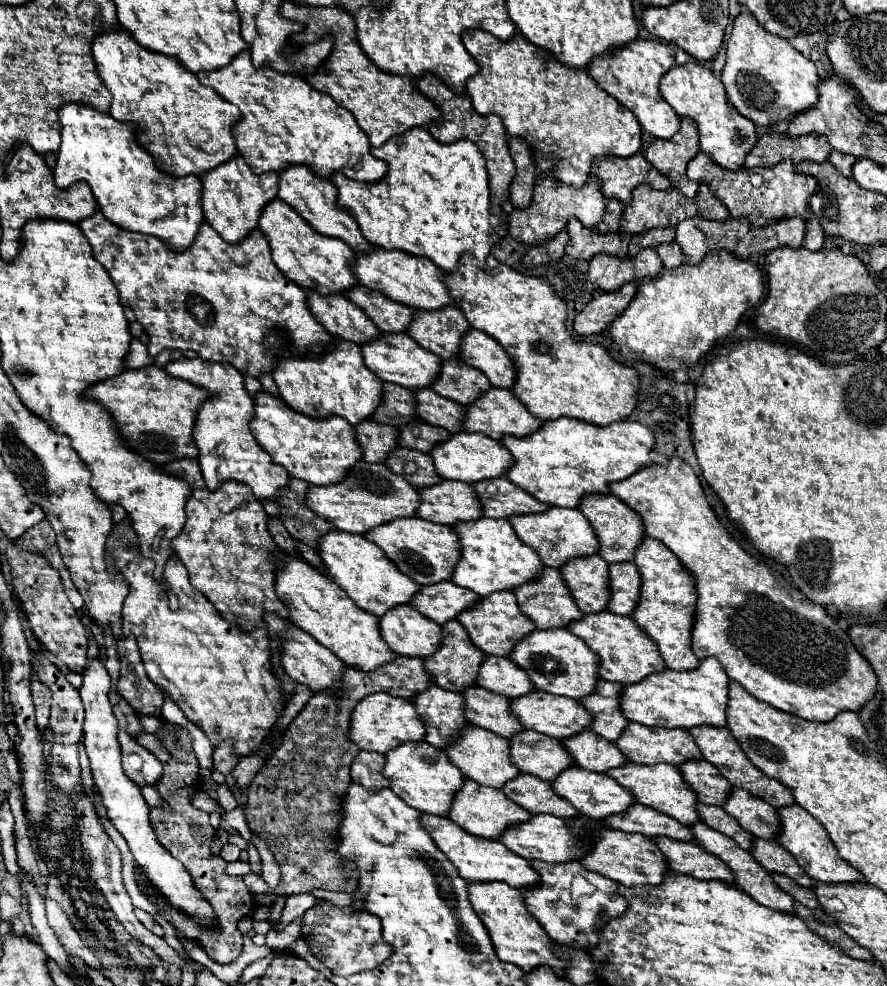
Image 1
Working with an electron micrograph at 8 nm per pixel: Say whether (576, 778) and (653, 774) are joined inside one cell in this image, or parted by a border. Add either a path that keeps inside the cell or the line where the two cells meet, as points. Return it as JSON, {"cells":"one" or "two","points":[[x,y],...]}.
{"cells":"two","points":[[606,772],[608,777],[611,777],[624,789],[630,791],[635,802]]}

